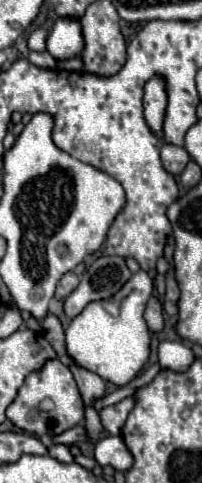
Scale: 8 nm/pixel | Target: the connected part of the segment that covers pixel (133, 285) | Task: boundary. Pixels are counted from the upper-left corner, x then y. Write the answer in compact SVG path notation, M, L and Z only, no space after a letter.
M139 270L115 296L87 304L87 308L77 318L73 318L73 322L65 330L67 356L77 366L99 374L103 380L109 380L117 386L129 384L147 364L151 354L151 336L143 320L145 304L151 294L153 280L145 270Z

